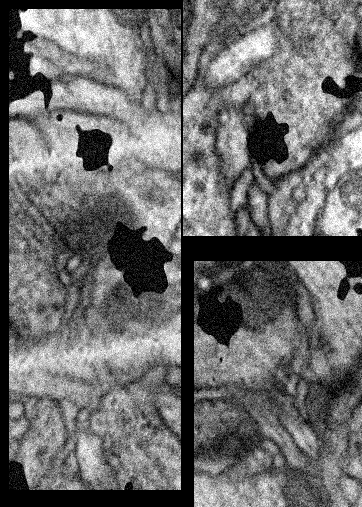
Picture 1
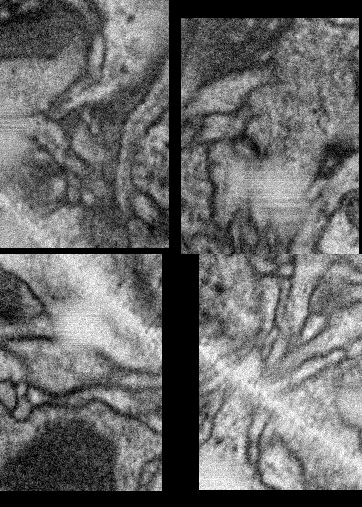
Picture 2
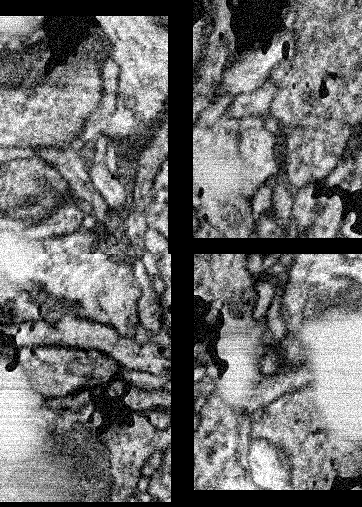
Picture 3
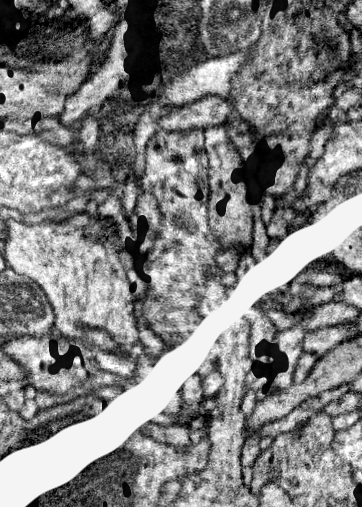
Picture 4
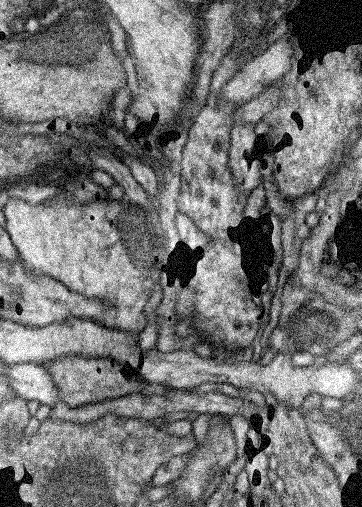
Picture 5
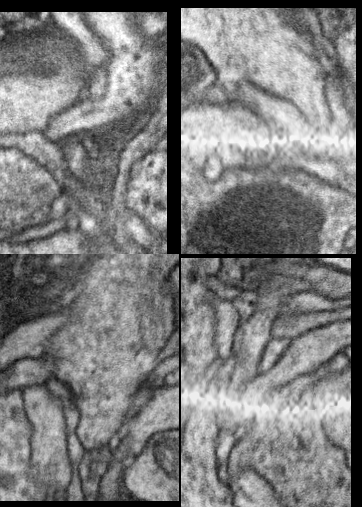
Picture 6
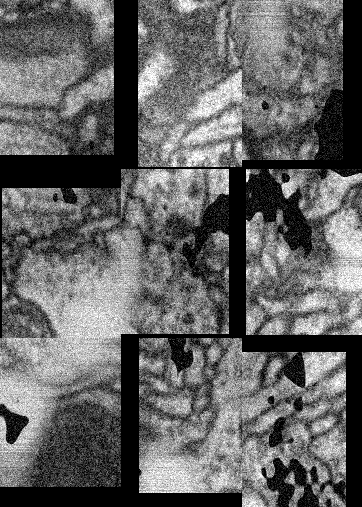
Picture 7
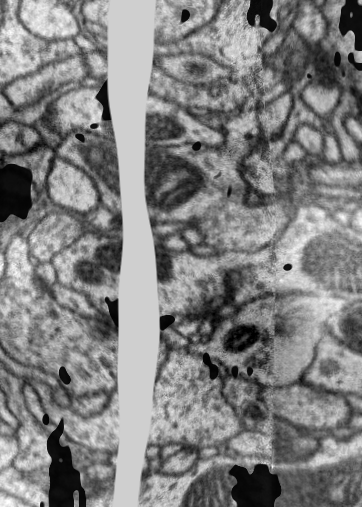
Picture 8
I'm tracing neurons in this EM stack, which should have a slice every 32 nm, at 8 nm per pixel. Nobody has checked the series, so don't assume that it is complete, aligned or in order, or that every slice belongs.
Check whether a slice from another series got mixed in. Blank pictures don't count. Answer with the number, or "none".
8

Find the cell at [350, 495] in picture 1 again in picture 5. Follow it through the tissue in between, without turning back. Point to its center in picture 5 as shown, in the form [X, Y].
[193, 240]

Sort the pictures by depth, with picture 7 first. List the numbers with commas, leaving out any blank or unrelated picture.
7, 4, 6, 2, 3, 1, 5

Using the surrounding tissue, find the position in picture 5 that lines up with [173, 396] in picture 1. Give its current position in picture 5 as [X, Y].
[327, 426]

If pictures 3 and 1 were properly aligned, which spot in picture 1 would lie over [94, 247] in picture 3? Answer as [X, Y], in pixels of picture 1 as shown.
[286, 492]

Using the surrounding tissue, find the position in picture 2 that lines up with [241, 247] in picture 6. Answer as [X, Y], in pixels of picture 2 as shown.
[47, 485]

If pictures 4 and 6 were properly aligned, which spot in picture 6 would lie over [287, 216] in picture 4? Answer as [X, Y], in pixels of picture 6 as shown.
[101, 471]

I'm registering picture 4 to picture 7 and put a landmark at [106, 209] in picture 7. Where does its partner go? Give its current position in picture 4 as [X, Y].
[99, 180]

